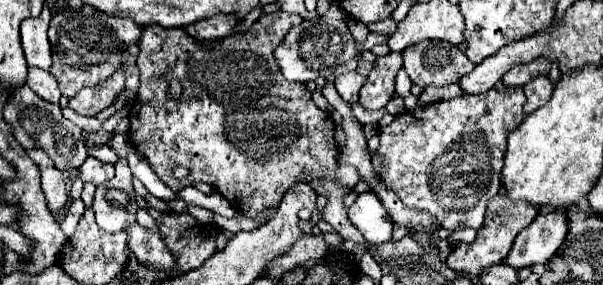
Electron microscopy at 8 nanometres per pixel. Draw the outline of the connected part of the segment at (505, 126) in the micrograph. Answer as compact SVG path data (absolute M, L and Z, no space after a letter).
M495 83L493 89L481 95L457 95L447 101L437 101L395 115L393 123L379 127L377 133L381 139L377 155L383 159L381 181L391 187L391 191L395 191L397 197L407 203L407 207L429 211L445 229L481 229L487 203L501 189L501 167L507 149L507 135L525 119L523 103L523 87L505 87L503 83Z

